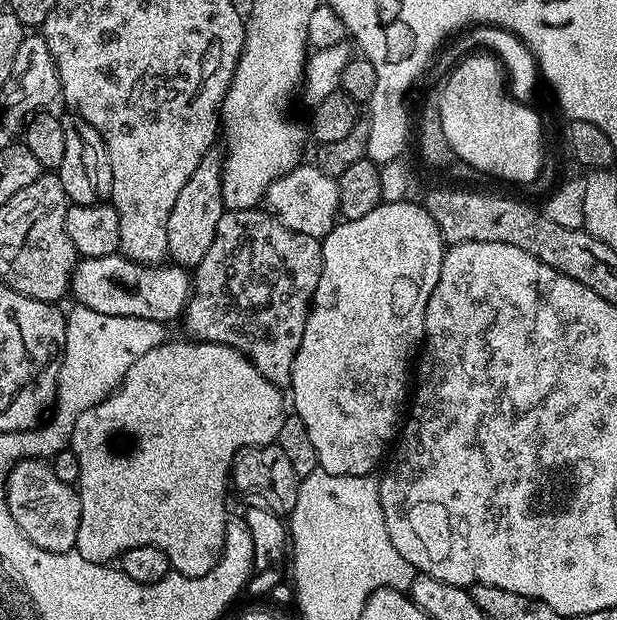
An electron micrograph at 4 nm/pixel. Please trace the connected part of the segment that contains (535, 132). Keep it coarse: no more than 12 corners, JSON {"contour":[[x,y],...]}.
{"contour":[[489,52],[441,83],[455,159],[533,183],[542,152],[534,106],[508,92]]}

